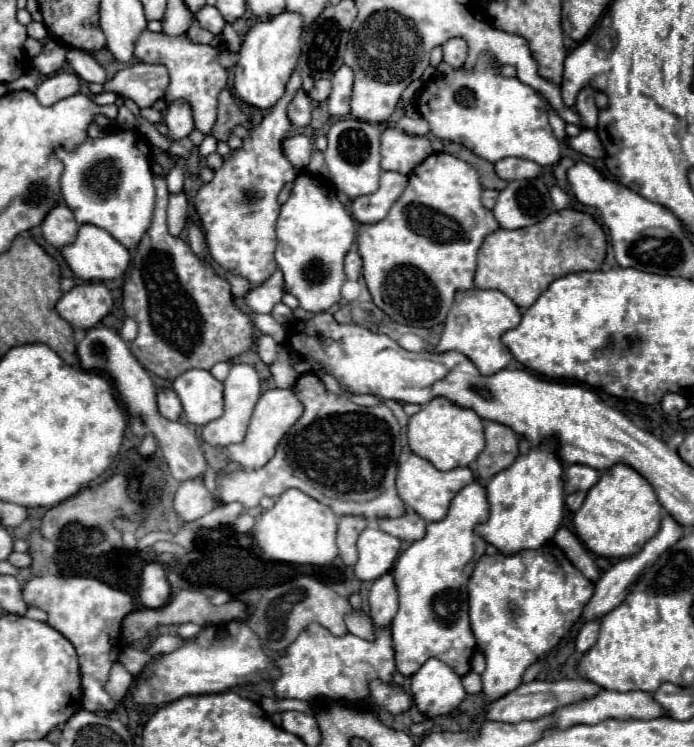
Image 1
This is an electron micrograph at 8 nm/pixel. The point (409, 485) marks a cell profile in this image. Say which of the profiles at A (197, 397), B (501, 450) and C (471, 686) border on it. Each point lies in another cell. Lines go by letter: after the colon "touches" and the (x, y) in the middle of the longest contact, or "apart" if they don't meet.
A: apart
B: touches (474, 472)
C: apart

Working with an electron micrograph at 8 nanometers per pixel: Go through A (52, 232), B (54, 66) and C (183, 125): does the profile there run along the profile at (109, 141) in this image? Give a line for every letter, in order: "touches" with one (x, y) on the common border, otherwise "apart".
A: touches (72, 213)
B: apart
C: apart

